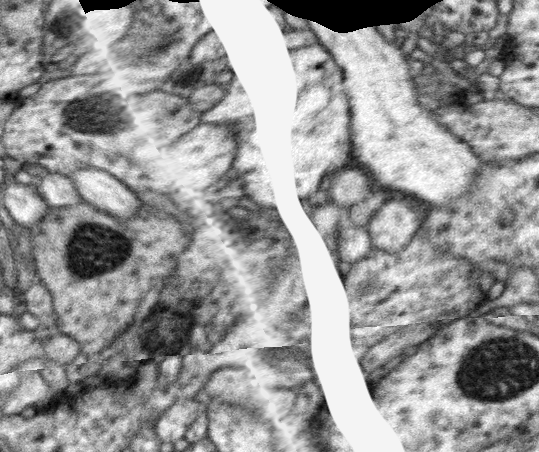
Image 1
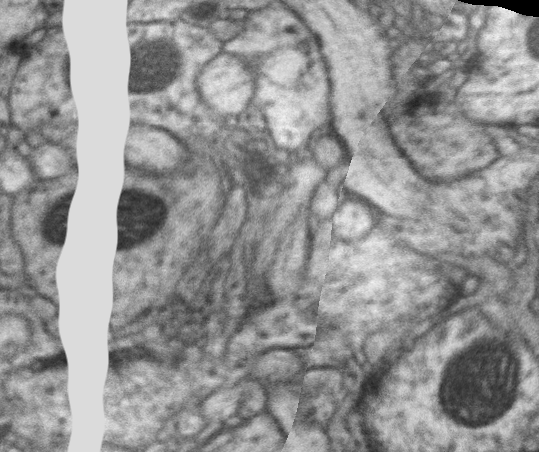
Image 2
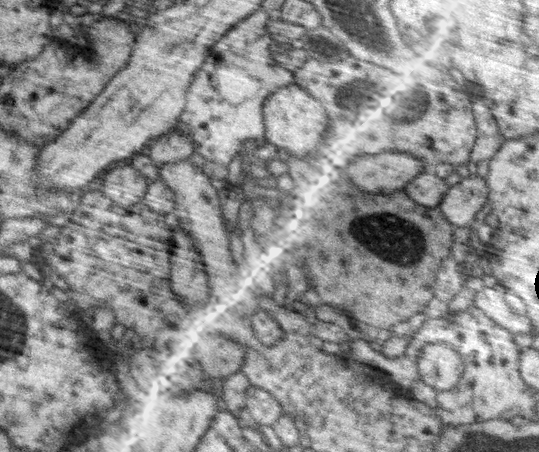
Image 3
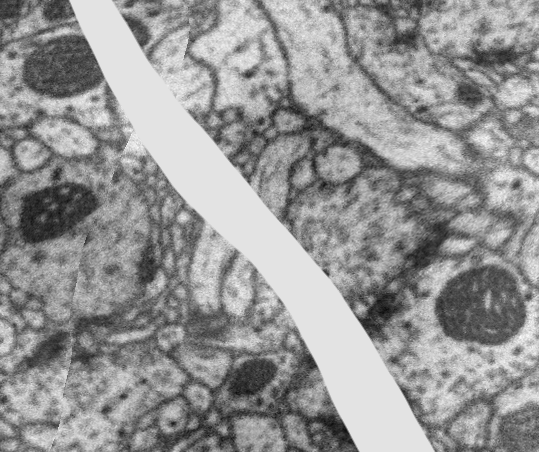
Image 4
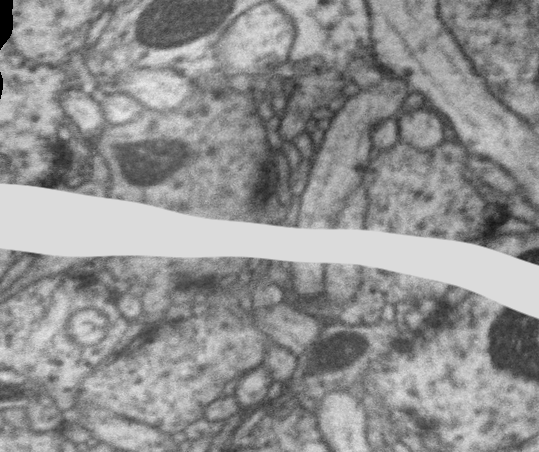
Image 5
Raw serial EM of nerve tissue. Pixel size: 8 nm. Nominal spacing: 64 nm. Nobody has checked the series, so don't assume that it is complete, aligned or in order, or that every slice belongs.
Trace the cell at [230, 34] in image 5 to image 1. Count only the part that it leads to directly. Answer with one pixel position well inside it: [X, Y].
[201, 157]

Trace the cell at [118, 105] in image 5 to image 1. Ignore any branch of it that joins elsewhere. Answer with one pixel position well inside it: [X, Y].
[58, 190]

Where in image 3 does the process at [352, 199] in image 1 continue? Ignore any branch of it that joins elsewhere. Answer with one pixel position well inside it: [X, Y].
[174, 147]

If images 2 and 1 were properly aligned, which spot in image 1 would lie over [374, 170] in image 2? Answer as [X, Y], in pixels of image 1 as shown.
[427, 159]

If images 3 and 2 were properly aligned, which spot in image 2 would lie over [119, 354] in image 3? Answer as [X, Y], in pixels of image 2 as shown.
[358, 377]

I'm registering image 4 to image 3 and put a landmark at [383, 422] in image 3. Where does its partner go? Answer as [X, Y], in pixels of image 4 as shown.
[53, 388]

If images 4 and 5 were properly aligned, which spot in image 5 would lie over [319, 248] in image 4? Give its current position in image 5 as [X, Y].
[395, 210]

